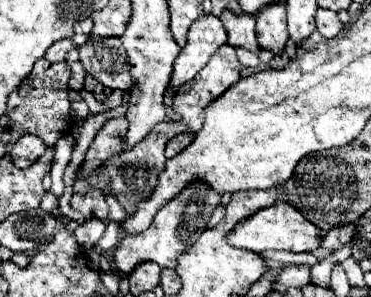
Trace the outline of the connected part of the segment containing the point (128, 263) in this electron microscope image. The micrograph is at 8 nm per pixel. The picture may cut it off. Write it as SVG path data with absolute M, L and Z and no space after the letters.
M191 181L191 185L187 185L187 189L183 189L163 209L159 209L159 213L155 215L149 229L145 229L143 233L137 233L135 237L123 237L123 241L117 247L115 257L113 257L115 269L121 273L131 273L133 267L143 261L155 261L155 263L159 263L159 267L175 269L177 255L187 251L199 239L199 235L207 227L207 221L209 221L213 209L219 203L221 203L221 195L215 193L209 185Z

